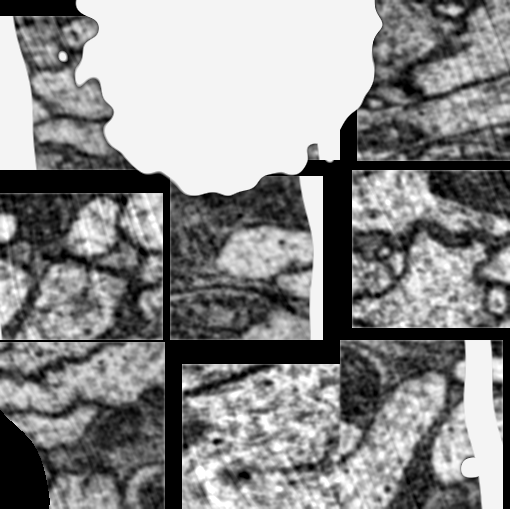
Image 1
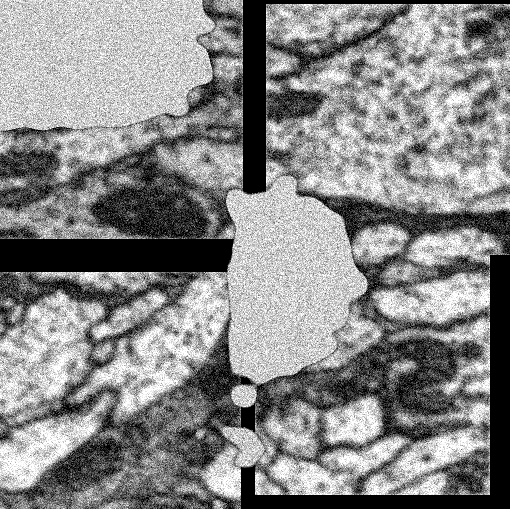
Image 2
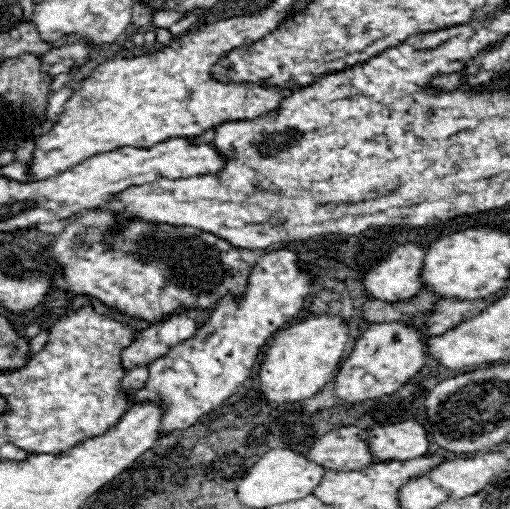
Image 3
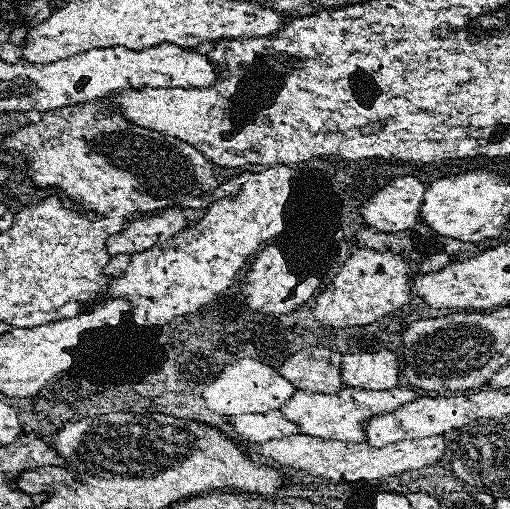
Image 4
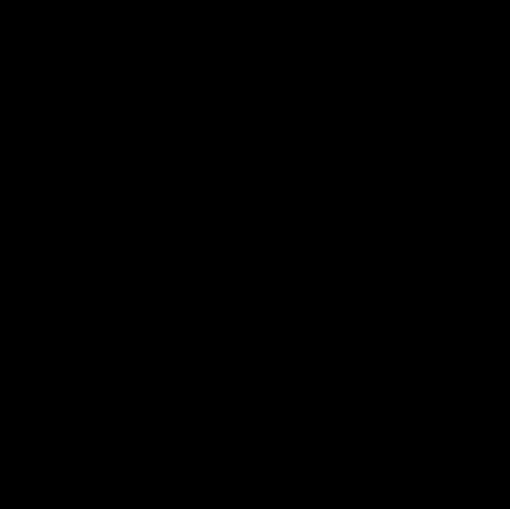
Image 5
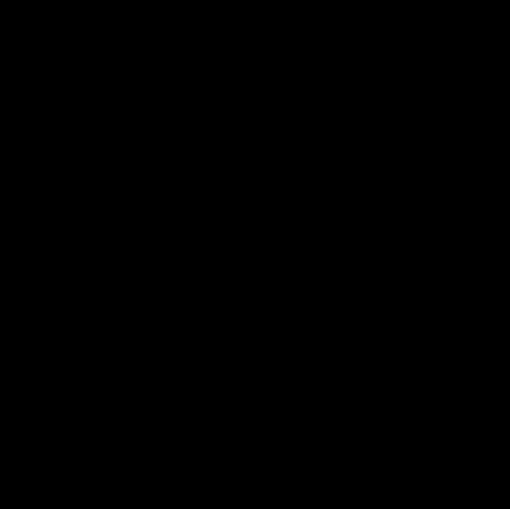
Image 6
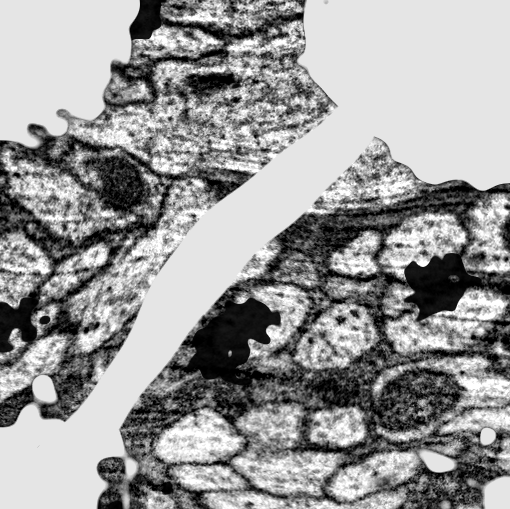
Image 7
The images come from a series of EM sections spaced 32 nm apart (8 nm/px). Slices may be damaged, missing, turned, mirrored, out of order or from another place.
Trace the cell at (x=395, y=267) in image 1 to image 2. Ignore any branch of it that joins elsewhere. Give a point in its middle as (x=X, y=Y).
(x=13, y=316)

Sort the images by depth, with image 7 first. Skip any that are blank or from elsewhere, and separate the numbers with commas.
7, 3, 4, 2, 1

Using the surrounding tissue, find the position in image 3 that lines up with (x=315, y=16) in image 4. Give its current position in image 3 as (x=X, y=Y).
(x=317, y=86)

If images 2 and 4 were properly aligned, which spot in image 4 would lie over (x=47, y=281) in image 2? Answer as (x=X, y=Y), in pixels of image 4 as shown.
(x=40, y=185)

